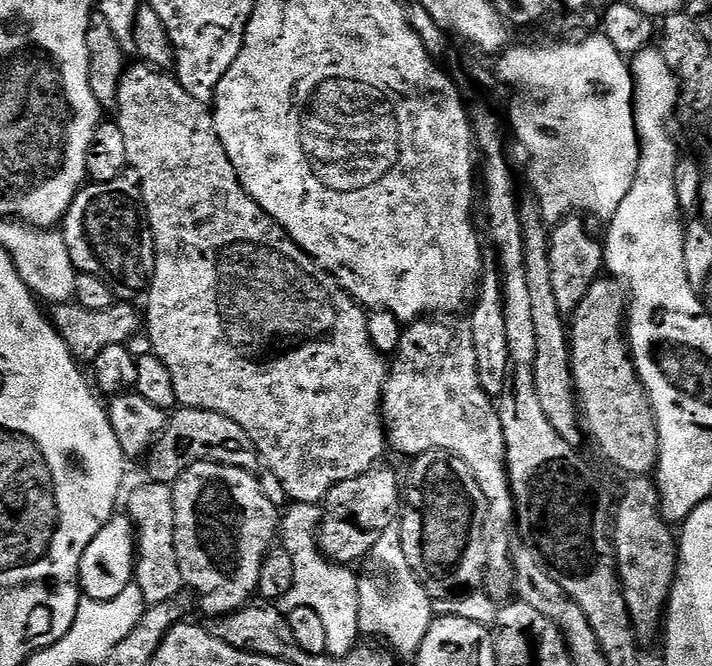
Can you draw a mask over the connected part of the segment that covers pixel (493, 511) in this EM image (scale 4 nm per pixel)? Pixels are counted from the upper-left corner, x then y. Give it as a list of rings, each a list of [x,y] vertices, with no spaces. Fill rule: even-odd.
[[[421,318],[411,321],[411,323],[401,331],[400,341],[390,360],[390,371],[388,374],[388,381],[384,383],[384,397],[380,400],[380,410],[384,418],[386,444],[391,451],[393,448],[394,451],[401,452],[402,455],[408,456],[407,458],[415,458],[422,455],[423,452],[449,452],[458,458],[462,458],[462,462],[466,462],[466,466],[470,466],[470,470],[474,474],[474,482],[478,482],[481,501],[484,503],[482,508],[482,527],[484,530],[484,549],[486,550],[486,570],[484,571],[482,588],[483,591],[488,591],[490,599],[504,602],[513,595],[514,570],[512,569],[512,554],[514,551],[514,543],[512,544],[511,532],[512,527],[515,529],[518,524],[516,500],[512,497],[512,484],[508,480],[508,455],[506,454],[506,442],[502,434],[500,413],[497,405],[494,403],[493,397],[488,396],[486,390],[482,390],[482,382],[478,382],[478,357],[474,355],[474,334],[472,333],[472,325],[467,319],[456,319],[460,318]]]

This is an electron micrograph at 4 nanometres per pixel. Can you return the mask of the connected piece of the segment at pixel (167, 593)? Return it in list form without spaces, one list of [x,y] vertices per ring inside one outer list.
[[[140,488],[134,489],[128,496],[128,509],[126,509],[126,515],[138,533],[134,582],[138,586],[138,590],[142,590],[145,605],[172,600],[181,595],[184,588],[184,579],[178,570],[178,558],[174,550],[174,502],[172,501],[172,494],[168,490],[152,491],[156,492],[143,492]]]

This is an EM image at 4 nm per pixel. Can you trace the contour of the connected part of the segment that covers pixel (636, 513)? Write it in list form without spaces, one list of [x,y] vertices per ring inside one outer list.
[[[647,475],[627,481],[620,504],[614,508],[614,527],[610,535],[616,550],[616,571],[624,589],[632,628],[641,641],[661,635],[672,584],[676,580],[678,540],[673,529],[660,516],[660,495],[655,479]]]

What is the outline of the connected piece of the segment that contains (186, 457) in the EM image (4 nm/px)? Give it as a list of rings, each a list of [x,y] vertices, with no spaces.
[[[177,407],[155,444],[148,450],[148,476],[156,483],[153,485],[172,486],[189,466],[203,460],[222,466],[234,466],[250,473],[255,473],[256,467],[259,469],[262,464],[254,442],[250,442],[250,434],[246,434],[246,430],[238,426],[238,422],[230,422],[230,418],[214,414],[210,410]]]

